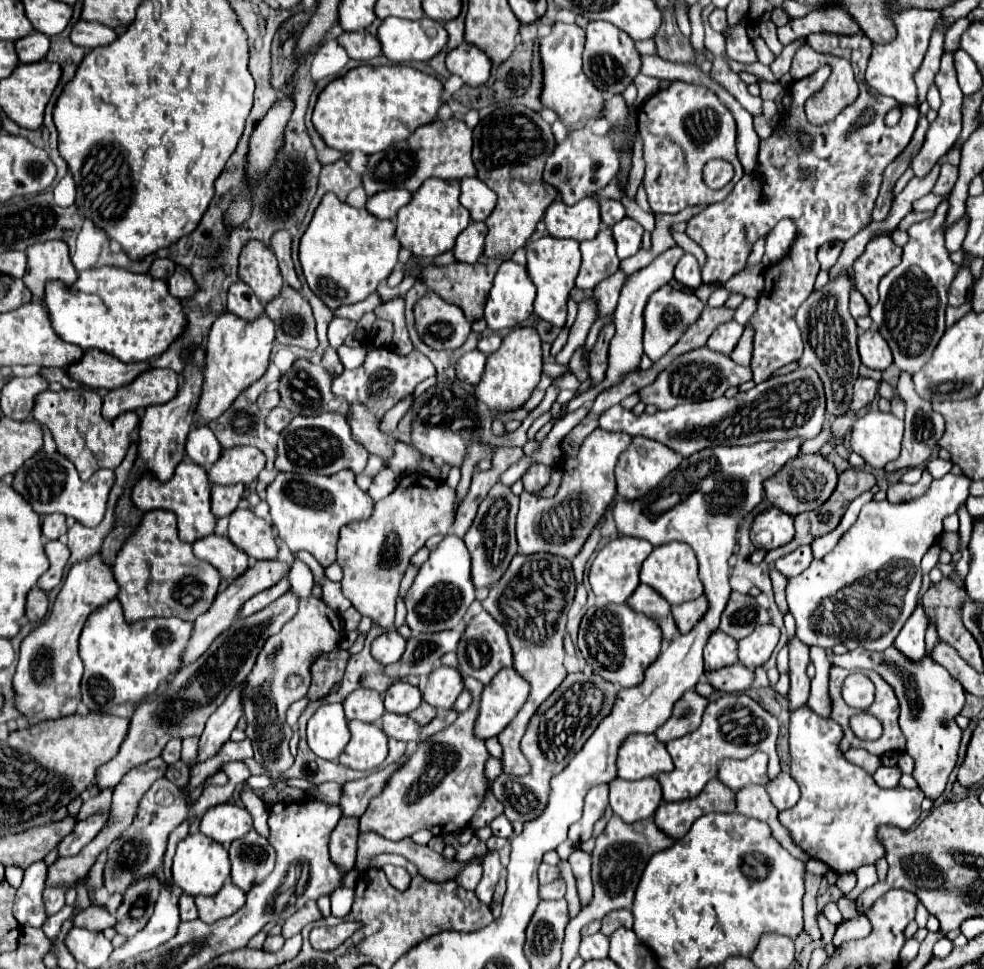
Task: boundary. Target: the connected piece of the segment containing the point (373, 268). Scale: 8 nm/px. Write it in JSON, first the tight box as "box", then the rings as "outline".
{"box":[299,192,401,310],"outline":[[[327,192],[301,236],[299,260],[309,288],[325,306],[335,310],[341,304],[365,300],[395,268],[399,248],[401,244],[395,240],[395,224],[391,220],[379,220],[365,208],[357,210]]]}

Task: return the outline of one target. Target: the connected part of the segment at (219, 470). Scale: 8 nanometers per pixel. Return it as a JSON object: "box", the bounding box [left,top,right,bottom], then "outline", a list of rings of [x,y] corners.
{"box":[207,446,265,484],"outline":[[[253,446],[225,448],[219,460],[207,470],[213,484],[251,484],[265,468],[265,456]]]}

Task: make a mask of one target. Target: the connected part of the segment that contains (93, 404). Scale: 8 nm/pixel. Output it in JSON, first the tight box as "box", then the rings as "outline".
{"box":[33,390,139,482],"outline":[[[45,390],[35,398],[35,406],[33,406],[33,418],[51,430],[53,440],[57,444],[59,454],[63,454],[65,458],[69,458],[79,476],[87,482],[97,470],[101,468],[111,468],[115,470],[129,446],[131,446],[131,438],[129,434],[135,430],[139,418],[135,412],[125,412],[121,416],[117,416],[113,422],[105,420],[101,416],[101,396],[95,390],[59,390],[59,392],[51,392]]]}

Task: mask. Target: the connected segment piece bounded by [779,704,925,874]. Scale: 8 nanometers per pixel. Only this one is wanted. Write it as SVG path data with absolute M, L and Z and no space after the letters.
M807 704L791 712L789 750L791 776L799 782L799 802L779 812L779 820L789 828L795 842L815 860L829 864L835 872L853 872L859 866L875 864L885 856L885 848L877 838L881 826L911 828L921 816L921 802L925 798L919 788L881 788L869 772L851 764L839 750L843 728L831 720L815 714Z

